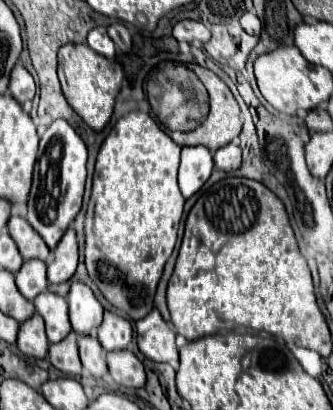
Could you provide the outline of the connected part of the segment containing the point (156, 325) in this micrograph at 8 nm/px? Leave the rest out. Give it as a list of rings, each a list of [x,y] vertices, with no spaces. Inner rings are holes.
[[[157,308],[137,322],[137,334],[137,344],[145,358],[177,366],[179,354],[175,346],[175,332],[165,324]]]

